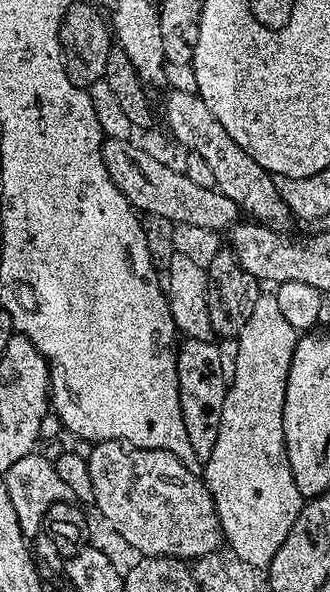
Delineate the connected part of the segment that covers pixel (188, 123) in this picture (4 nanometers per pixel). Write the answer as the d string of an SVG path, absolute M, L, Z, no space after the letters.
M169 91L164 99L164 123L169 133L186 150L193 151L204 162L205 169L212 174L211 182L215 190L230 197L230 201L234 201L234 205L238 205L249 220L275 231L291 232L294 216L286 201L282 201L282 193L278 193L274 176L262 169L262 165L258 165L258 161L254 161L254 157L250 157L250 153L246 153L246 149L242 149L242 145L238 145L238 141L234 141L226 129L222 129L218 117L214 117L213 111L200 95L195 91Z

